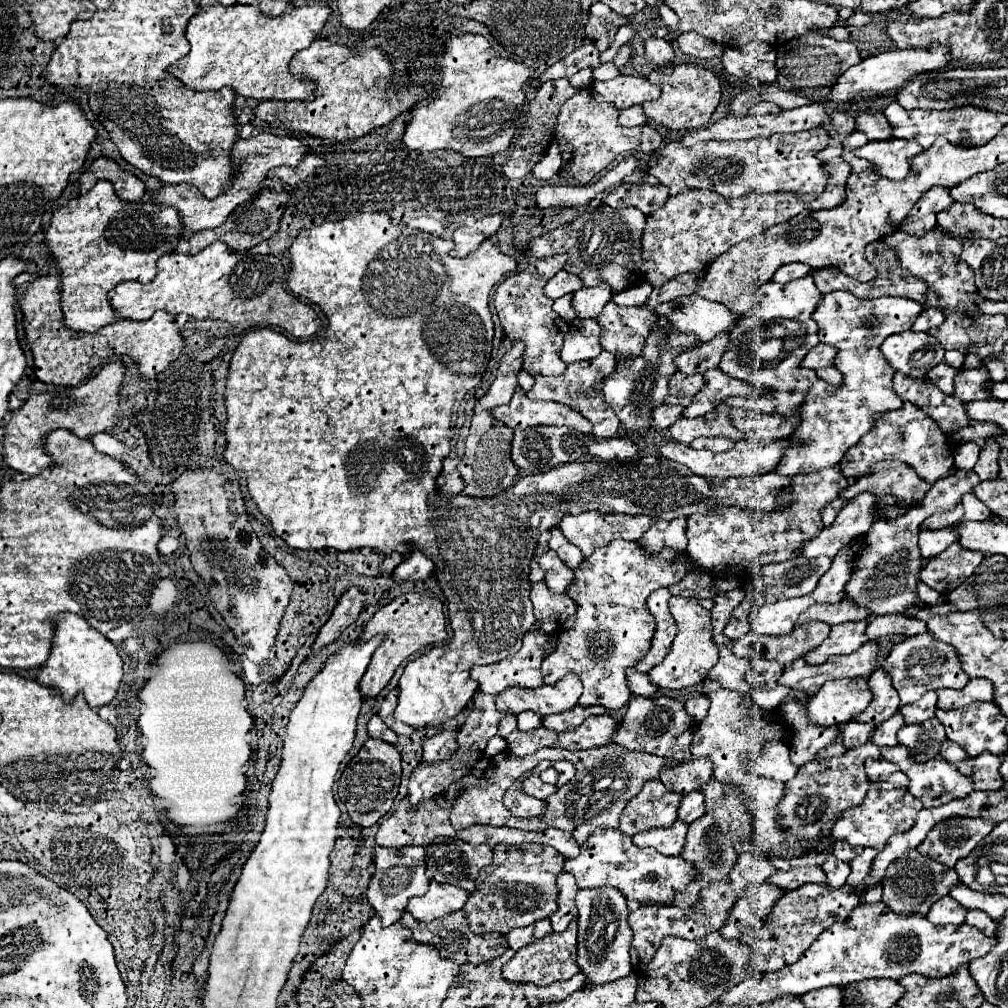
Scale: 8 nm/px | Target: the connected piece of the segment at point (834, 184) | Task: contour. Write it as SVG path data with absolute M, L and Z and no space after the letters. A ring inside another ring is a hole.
M836 157L824 163L828 171L826 187L820 195L798 195L798 193L746 193L736 199L726 199L714 191L690 189L686 193L668 197L666 205L652 215L648 215L644 237L642 237L642 275L650 285L660 287L668 279L688 273L688 271L704 271L710 261L718 255L726 253L736 243L760 235L772 225L790 221L794 215L804 209L832 209L838 207L846 199L846 179L850 175L850 165ZM658 243L664 249L658 249Z

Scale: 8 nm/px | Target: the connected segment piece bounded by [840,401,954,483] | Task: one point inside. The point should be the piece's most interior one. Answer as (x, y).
(890, 438)

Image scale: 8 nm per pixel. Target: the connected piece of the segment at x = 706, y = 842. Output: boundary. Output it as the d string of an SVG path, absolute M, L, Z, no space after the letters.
M712 779L710 783L706 783L702 787L702 793L706 797L706 815L696 819L694 823L690 823L688 829L688 837L686 837L686 845L682 851L682 857L696 867L698 877L694 877L694 881L676 893L674 901L670 905L680 907L680 909L696 909L700 905L700 891L708 885L712 885L714 881L722 881L738 863L738 853L736 853L736 841L746 841L750 839L750 835L754 833L752 827L752 819L746 813L748 805L740 799L740 793L736 787L732 785L722 785L720 781Z

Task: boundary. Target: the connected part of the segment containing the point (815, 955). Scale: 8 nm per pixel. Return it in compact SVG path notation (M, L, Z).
M882 901L868 905L862 903L858 909L846 917L846 921L832 925L826 933L810 945L800 961L794 965L764 973L758 977L748 977L736 987L722 993L718 1003L728 1005L748 1005L760 1007L782 995L804 995L814 989L828 985L848 985L862 979L902 979L910 973L920 973L924 977L946 977L954 973L960 965L968 965L976 957L984 957L996 945L996 935L986 937L982 931L970 925L932 925L926 917L914 913L914 917L900 917L890 911Z

